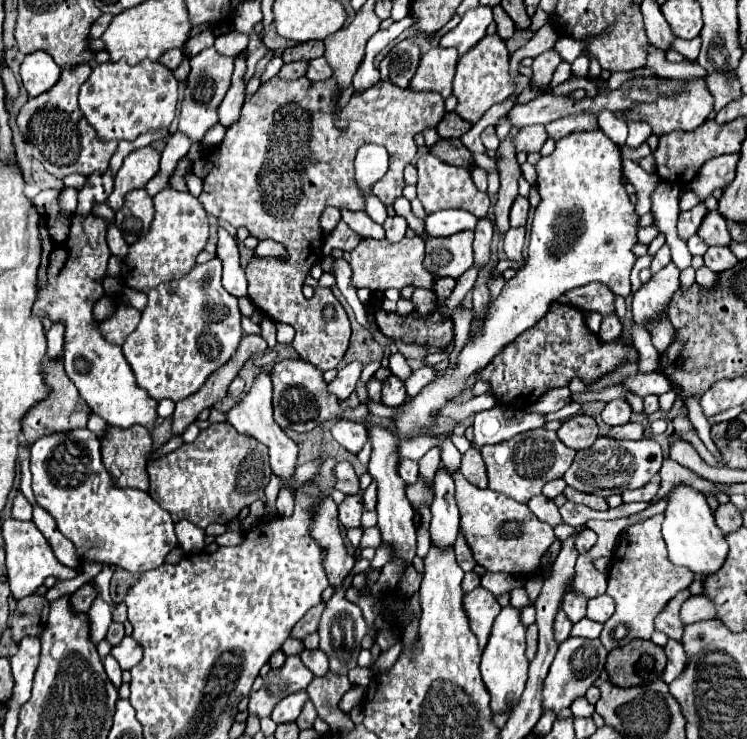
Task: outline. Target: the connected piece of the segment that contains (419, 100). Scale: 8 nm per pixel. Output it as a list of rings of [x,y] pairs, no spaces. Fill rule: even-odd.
[[[273,76],[269,82],[265,82],[253,96],[245,98],[241,118],[229,126],[221,146],[211,152],[215,158],[215,168],[203,178],[203,192],[199,196],[199,202],[205,206],[205,210],[221,220],[227,220],[231,226],[239,228],[245,226],[255,238],[273,238],[275,242],[283,244],[287,250],[287,258],[259,258],[251,256],[245,274],[249,280],[249,298],[251,302],[261,308],[269,318],[275,322],[285,322],[295,328],[293,348],[297,354],[317,366],[319,370],[331,370],[337,368],[337,364],[343,360],[351,337],[351,324],[343,306],[332,293],[331,288],[317,287],[312,298],[305,298],[301,288],[303,280],[313,268],[315,262],[321,260],[321,244],[323,244],[323,232],[319,226],[319,216],[325,206],[335,208],[349,208],[349,210],[363,210],[363,198],[357,190],[355,178],[353,178],[353,158],[355,152],[363,144],[383,144],[389,152],[389,170],[387,174],[375,182],[373,194],[379,196],[383,204],[393,204],[397,196],[401,196],[405,188],[403,180],[403,168],[411,164],[411,160],[417,154],[417,146],[413,142],[413,136],[425,128],[435,128],[439,120],[445,114],[443,98],[435,92],[413,92],[409,88],[399,88],[391,82],[377,82],[363,94],[353,94],[349,104],[337,114],[339,118],[347,121],[347,128],[339,130],[333,123],[333,110],[335,110],[335,80],[327,78],[321,82],[311,82],[309,78],[297,78],[291,82],[285,82],[277,76]],[[326,305],[332,305],[335,309],[335,322],[325,322],[321,312]]]

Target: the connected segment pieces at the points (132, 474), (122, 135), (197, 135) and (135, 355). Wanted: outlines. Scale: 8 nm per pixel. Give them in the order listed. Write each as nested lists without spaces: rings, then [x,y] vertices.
[[[109,426],[105,438],[101,440],[101,456],[107,472],[111,474],[111,480],[119,488],[137,488],[147,490],[149,488],[149,474],[147,474],[147,462],[153,452],[153,440],[151,432],[143,426],[133,426],[127,430],[119,430]]]
[[[123,60],[93,66],[91,76],[79,90],[79,106],[87,122],[103,142],[135,140],[139,134],[167,130],[175,120],[179,86],[173,72],[151,60],[129,66]]]
[[[207,48],[191,58],[191,74],[185,84],[185,96],[181,102],[177,130],[189,136],[193,144],[201,144],[207,130],[219,122],[217,108],[231,86],[231,74],[233,74],[233,58],[223,56],[213,48]]]
[[[213,258],[205,264],[193,266],[183,278],[171,280],[169,284],[165,282],[163,286],[155,286],[147,292],[149,296],[147,308],[143,310],[137,330],[125,340],[123,354],[137,378],[137,384],[145,388],[151,398],[155,400],[169,398],[173,402],[187,398],[189,394],[197,392],[207,380],[207,376],[215,372],[219,366],[223,366],[239,346],[239,340],[243,336],[241,312],[237,306],[237,298],[223,288],[221,272],[223,272],[221,260]]]

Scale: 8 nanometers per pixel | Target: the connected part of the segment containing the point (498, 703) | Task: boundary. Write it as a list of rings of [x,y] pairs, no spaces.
[[[507,606],[501,610],[501,614],[495,618],[491,638],[487,642],[487,648],[483,650],[481,658],[481,676],[483,682],[491,694],[491,710],[493,714],[511,714],[515,706],[519,704],[519,698],[525,690],[527,682],[527,658],[525,658],[525,626],[519,620],[519,612],[513,606]]]

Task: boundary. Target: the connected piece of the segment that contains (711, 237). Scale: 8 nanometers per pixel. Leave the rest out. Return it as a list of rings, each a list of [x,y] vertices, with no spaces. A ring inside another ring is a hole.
[[[707,212],[697,236],[701,236],[709,246],[729,246],[729,230],[725,226],[725,218],[719,212]]]

